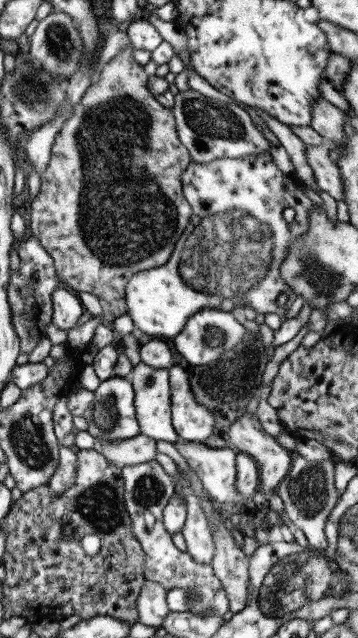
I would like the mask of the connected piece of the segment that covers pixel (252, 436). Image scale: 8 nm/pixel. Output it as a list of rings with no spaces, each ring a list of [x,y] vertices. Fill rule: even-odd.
[[[242,411],[242,414],[233,421],[228,429],[228,440],[232,446],[253,458],[259,470],[259,487],[257,489],[257,496],[259,500],[266,502],[270,499],[273,492],[276,492],[278,483],[285,478],[289,468],[291,467],[291,457],[293,453],[289,450],[280,447],[276,443],[274,437],[268,435],[263,429],[258,419],[250,415],[248,411]]]

